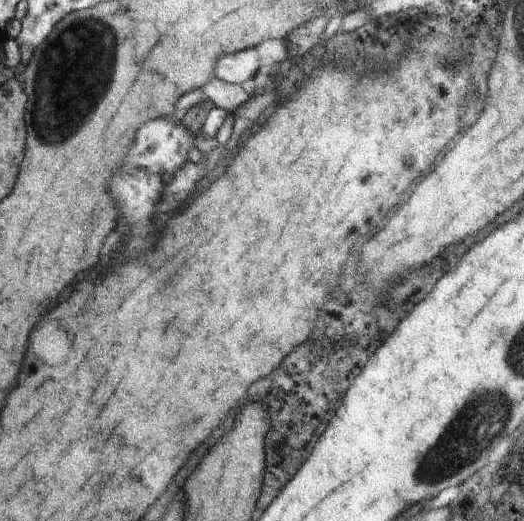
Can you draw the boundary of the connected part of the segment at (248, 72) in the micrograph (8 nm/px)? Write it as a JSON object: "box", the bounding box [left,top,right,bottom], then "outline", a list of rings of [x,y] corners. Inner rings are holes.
{"box":[218,49,258,83],"outline":[[[246,49],[240,53],[232,53],[218,61],[218,77],[228,83],[246,83],[248,79],[254,78],[258,71],[258,53],[256,49]]]}

